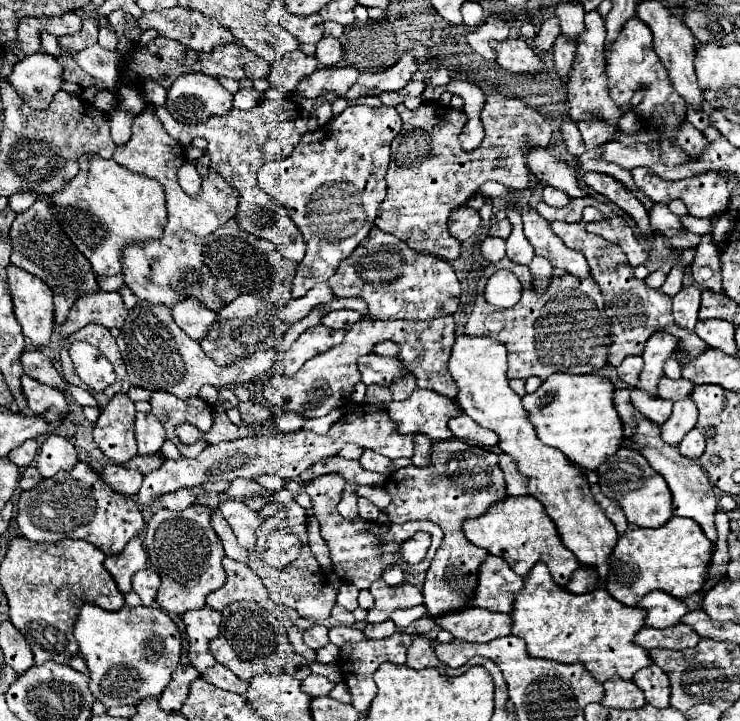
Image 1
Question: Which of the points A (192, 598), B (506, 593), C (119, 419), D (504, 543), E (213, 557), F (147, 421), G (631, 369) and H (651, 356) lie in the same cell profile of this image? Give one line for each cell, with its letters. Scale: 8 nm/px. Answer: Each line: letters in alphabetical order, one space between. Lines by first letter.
A E
B
C
D
F
G
H

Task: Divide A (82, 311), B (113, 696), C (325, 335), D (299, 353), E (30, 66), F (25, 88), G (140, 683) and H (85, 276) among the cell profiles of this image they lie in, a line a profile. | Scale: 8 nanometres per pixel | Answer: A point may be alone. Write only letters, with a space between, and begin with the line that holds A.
A
B G
C D
E F
H

